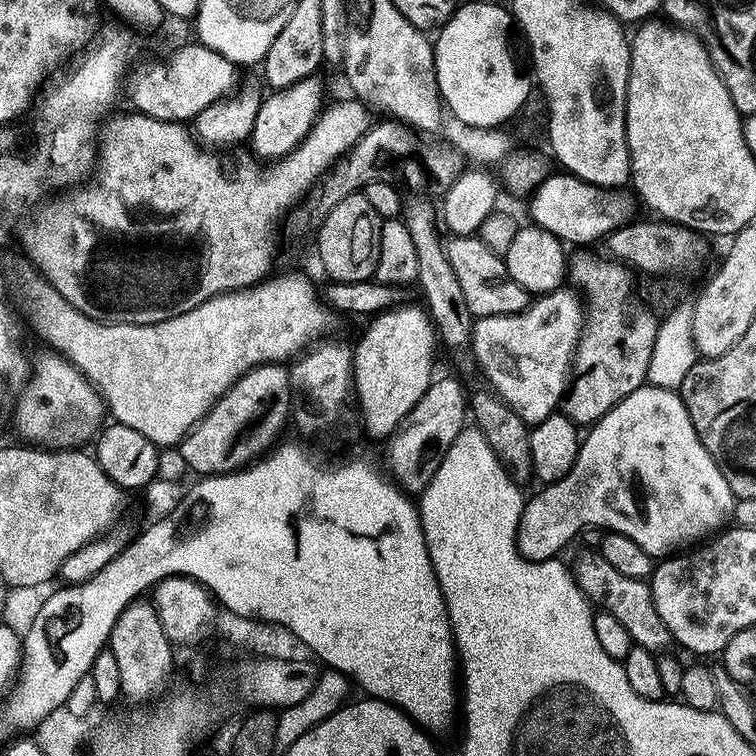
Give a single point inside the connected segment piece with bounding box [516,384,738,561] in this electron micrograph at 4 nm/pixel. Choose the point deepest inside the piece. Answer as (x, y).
(642, 471)

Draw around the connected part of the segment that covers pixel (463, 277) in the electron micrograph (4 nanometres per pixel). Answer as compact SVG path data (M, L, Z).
M449 235L444 240L444 253L452 270L454 278L458 278L458 286L462 286L462 295L466 298L466 306L473 317L481 316L512 316L521 312L530 303L530 294L510 278L504 265L504 257L495 252L479 235L454 236Z

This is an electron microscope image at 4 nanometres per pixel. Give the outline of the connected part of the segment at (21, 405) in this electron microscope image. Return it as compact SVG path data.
M53 350L43 351L37 354L36 360L34 356L24 390L15 397L10 412L12 424L24 439L21 441L29 445L49 450L79 449L88 439L89 443L105 423L104 398L65 356Z

